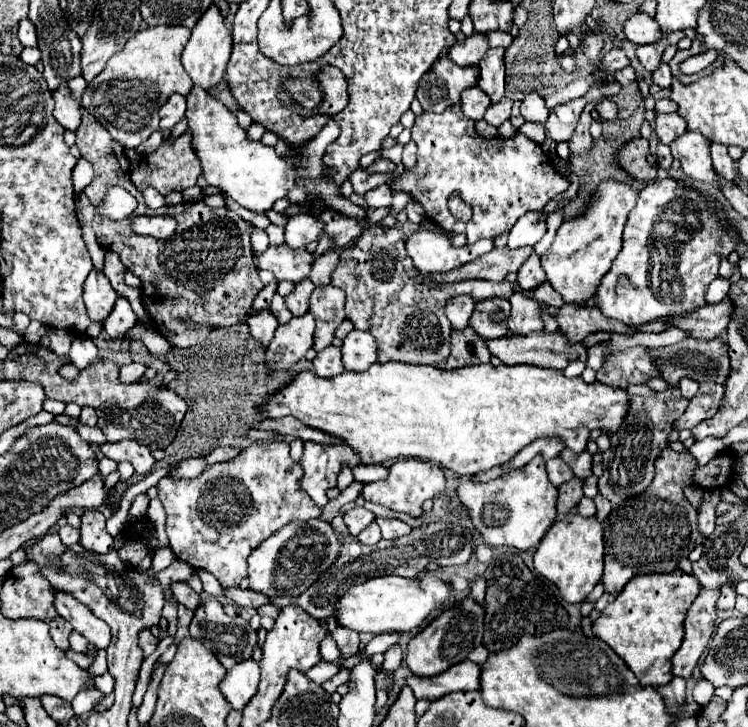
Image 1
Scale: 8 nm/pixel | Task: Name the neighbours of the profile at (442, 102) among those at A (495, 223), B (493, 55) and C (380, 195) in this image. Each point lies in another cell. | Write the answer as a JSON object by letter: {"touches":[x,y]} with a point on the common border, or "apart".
{"A":{"touches":[442,110]},"B":{"touches":[478,75]},"C":"apart"}

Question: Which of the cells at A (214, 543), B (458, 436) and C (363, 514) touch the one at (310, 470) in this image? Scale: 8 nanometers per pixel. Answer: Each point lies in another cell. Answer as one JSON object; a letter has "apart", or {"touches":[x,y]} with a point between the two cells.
{"A":{"touches":[304,490]},"B":{"touches":[352,449]},"C":"apart"}

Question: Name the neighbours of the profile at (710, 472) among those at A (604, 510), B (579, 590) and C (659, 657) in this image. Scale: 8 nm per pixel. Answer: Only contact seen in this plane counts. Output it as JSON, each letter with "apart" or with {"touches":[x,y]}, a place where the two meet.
{"A":{"touches":[609,515]},"B":{"touches":[604,551]},"C":{"touches":[642,574]}}

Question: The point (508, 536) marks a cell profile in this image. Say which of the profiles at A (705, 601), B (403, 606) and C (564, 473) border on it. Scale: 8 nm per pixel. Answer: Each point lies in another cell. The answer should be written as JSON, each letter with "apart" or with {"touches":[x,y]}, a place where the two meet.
{"A":"apart","B":"apart","C":{"touches":[547,476]}}

